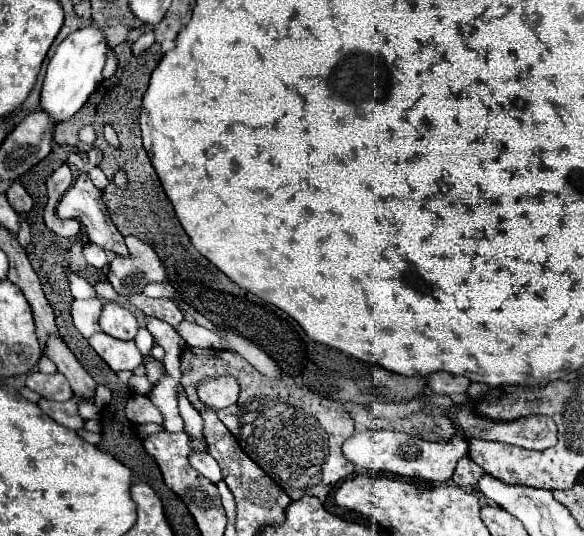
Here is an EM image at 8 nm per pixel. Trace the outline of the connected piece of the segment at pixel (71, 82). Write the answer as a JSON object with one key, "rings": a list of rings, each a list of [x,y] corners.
{"rings":[[[87,25],[71,35],[57,47],[53,59],[47,65],[45,81],[43,81],[43,91],[41,91],[41,107],[47,111],[57,123],[73,117],[89,99],[89,95],[95,91],[95,87],[103,81],[103,67],[107,61],[109,45],[105,39],[105,33],[95,27]]]}

